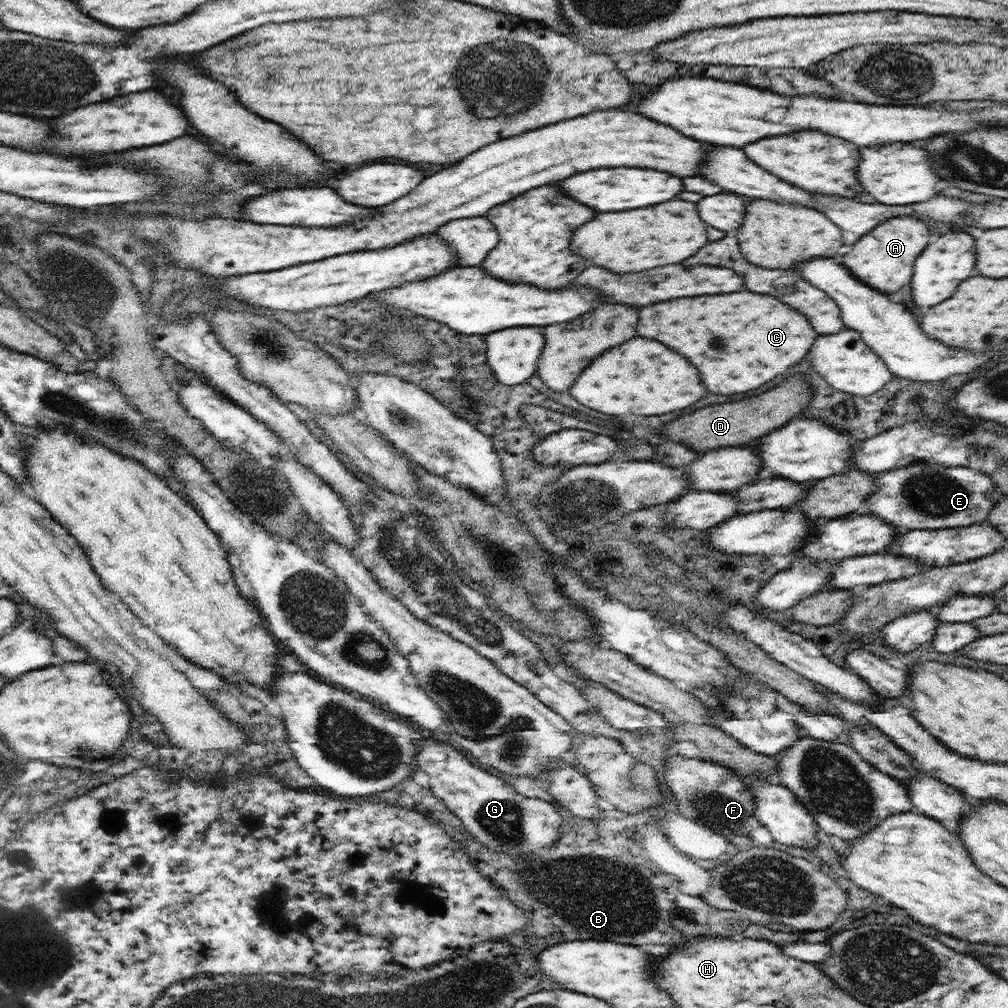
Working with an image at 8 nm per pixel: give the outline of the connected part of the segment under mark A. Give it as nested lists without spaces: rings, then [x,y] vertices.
[[[912,216],[890,218],[862,236],[854,248],[840,262],[855,274],[857,279],[872,289],[897,297],[903,286],[911,282],[916,257],[927,247],[930,230],[924,220]]]

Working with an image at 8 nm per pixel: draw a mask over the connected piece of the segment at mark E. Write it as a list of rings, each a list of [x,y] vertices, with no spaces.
[[[914,463],[877,473],[876,492],[866,500],[866,510],[904,530],[955,529],[987,520],[990,510],[1004,500],[1004,493],[990,475],[963,466]]]

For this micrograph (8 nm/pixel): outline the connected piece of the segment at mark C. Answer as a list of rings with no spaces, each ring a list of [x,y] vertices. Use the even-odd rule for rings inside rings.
[[[738,290],[712,298],[674,298],[640,310],[638,336],[664,342],[688,358],[700,372],[708,392],[742,394],[760,388],[792,364],[798,364],[816,340],[810,322],[766,294]]]

